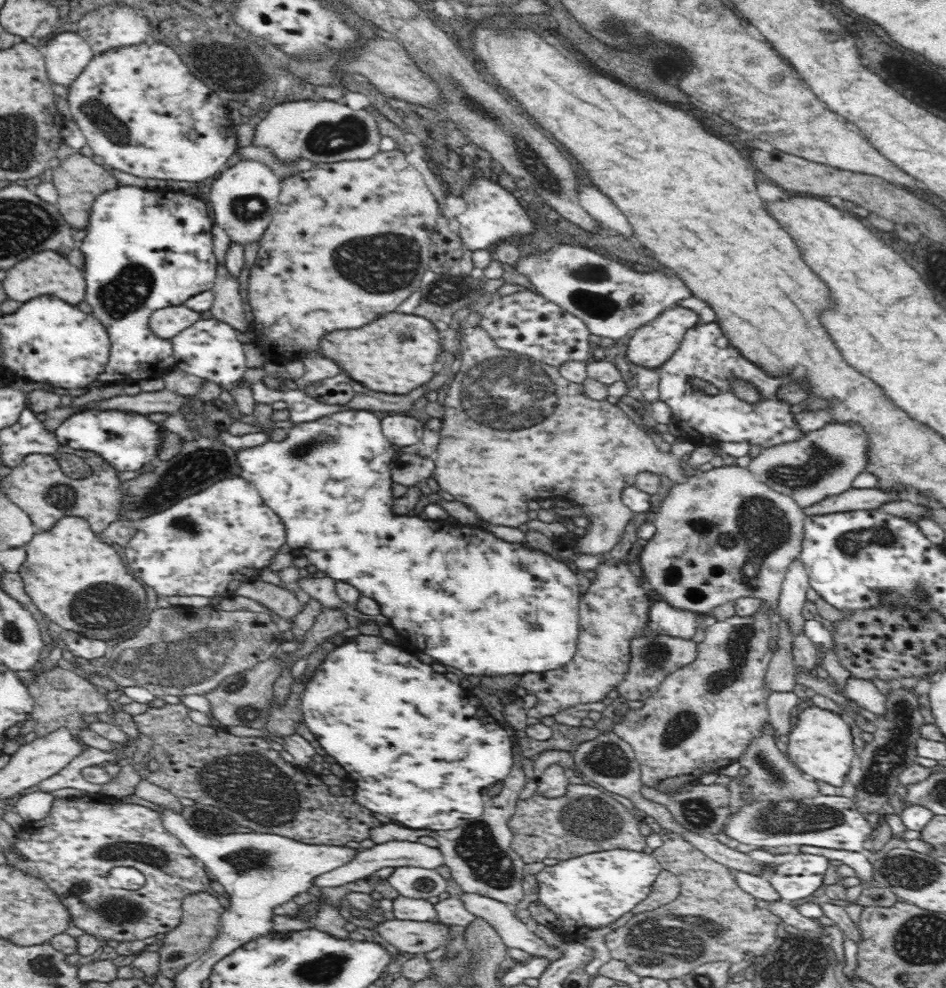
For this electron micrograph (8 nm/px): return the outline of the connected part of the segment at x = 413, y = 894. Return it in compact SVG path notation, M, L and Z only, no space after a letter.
M403 866L395 868L389 884L406 898L423 899L438 897L446 892L447 882L436 869Z

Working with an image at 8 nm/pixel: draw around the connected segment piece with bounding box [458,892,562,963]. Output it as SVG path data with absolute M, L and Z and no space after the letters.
M464 892L458 897L464 903L466 911L474 917L480 917L496 930L504 945L509 948L523 950L531 956L546 958L549 963L562 956L561 948L548 946L542 938L528 930L514 914L513 907L497 900Z

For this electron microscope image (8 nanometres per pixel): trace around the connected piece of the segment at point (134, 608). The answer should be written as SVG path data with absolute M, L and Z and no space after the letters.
M67 516L55 524L50 534L48 531L37 531L36 534L38 536L34 536L30 544L26 545L26 560L19 566L18 573L21 576L24 590L48 620L86 638L103 641L118 639L126 627L132 626L139 620L146 610L145 589L126 570L116 550L108 544L102 544L94 536L87 520Z

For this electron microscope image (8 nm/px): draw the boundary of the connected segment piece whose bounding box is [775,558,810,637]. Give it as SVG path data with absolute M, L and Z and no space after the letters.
M794 559L788 567L778 598L776 621L787 620L795 637L803 631L806 620L802 617L802 608L806 602L806 591L810 588L808 573L800 561Z

